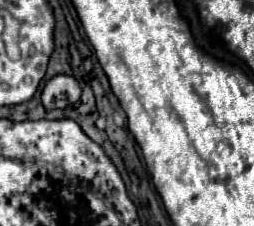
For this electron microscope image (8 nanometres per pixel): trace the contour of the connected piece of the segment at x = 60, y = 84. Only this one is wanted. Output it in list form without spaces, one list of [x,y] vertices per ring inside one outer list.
[[[57,75],[49,79],[41,91],[41,103],[45,109],[63,109],[81,97],[81,87],[75,77]]]

